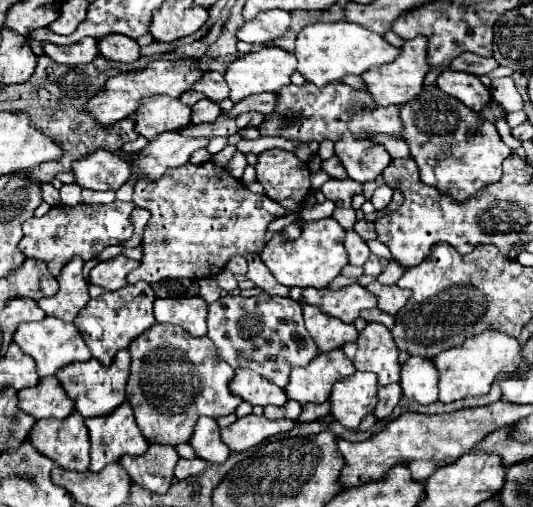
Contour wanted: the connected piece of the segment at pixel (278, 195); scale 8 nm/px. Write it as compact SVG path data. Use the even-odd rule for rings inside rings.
M269 149L259 155L255 165L257 181L265 187L265 195L279 201L289 211L299 211L309 193L309 169L295 153Z

